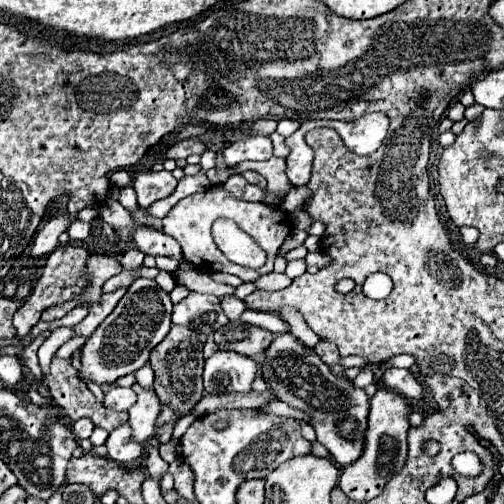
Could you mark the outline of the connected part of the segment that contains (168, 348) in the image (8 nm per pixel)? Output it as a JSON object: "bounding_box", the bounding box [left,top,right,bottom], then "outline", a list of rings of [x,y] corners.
{"bounding_box":[149,326,207,416],"outline":[[[173,326],[169,336],[165,336],[165,340],[161,344],[157,344],[157,348],[153,348],[153,352],[151,352],[149,364],[155,372],[155,392],[161,400],[161,404],[167,404],[169,408],[173,408],[173,412],[177,412],[177,416],[191,414],[191,410],[197,406],[197,402],[205,394],[203,380],[201,380],[203,366],[205,366],[205,358],[203,358],[205,342],[207,342],[205,334],[197,334],[191,328]]]}

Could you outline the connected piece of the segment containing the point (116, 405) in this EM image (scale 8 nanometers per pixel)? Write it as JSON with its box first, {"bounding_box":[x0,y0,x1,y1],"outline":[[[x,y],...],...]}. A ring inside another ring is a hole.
{"bounding_box":[103,386,137,410],"outline":[[[111,386],[105,392],[103,398],[103,406],[105,408],[113,408],[113,410],[129,410],[135,404],[137,396],[133,392],[133,388],[119,388],[119,386]]]}

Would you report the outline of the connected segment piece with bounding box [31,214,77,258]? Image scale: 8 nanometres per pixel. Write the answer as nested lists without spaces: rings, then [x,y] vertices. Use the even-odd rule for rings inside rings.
[[[61,214],[57,218],[49,220],[43,226],[43,230],[37,234],[35,242],[33,242],[33,250],[31,250],[33,258],[41,258],[45,254],[51,254],[55,250],[55,246],[57,246],[59,234],[65,232],[69,228],[69,224],[75,222],[75,220],[77,220],[77,216],[71,216],[71,214]]]

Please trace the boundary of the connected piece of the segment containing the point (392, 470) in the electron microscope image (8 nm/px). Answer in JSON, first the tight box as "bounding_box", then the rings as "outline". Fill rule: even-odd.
{"bounding_box":[339,388,411,502],"outline":[[[379,388],[377,394],[371,398],[365,452],[361,454],[357,462],[343,468],[343,474],[339,478],[339,488],[343,488],[343,492],[351,500],[355,502],[373,500],[375,496],[383,492],[383,486],[387,484],[387,480],[403,468],[405,458],[407,458],[407,430],[411,428],[409,414],[411,414],[409,402],[401,394],[389,388]]]}

